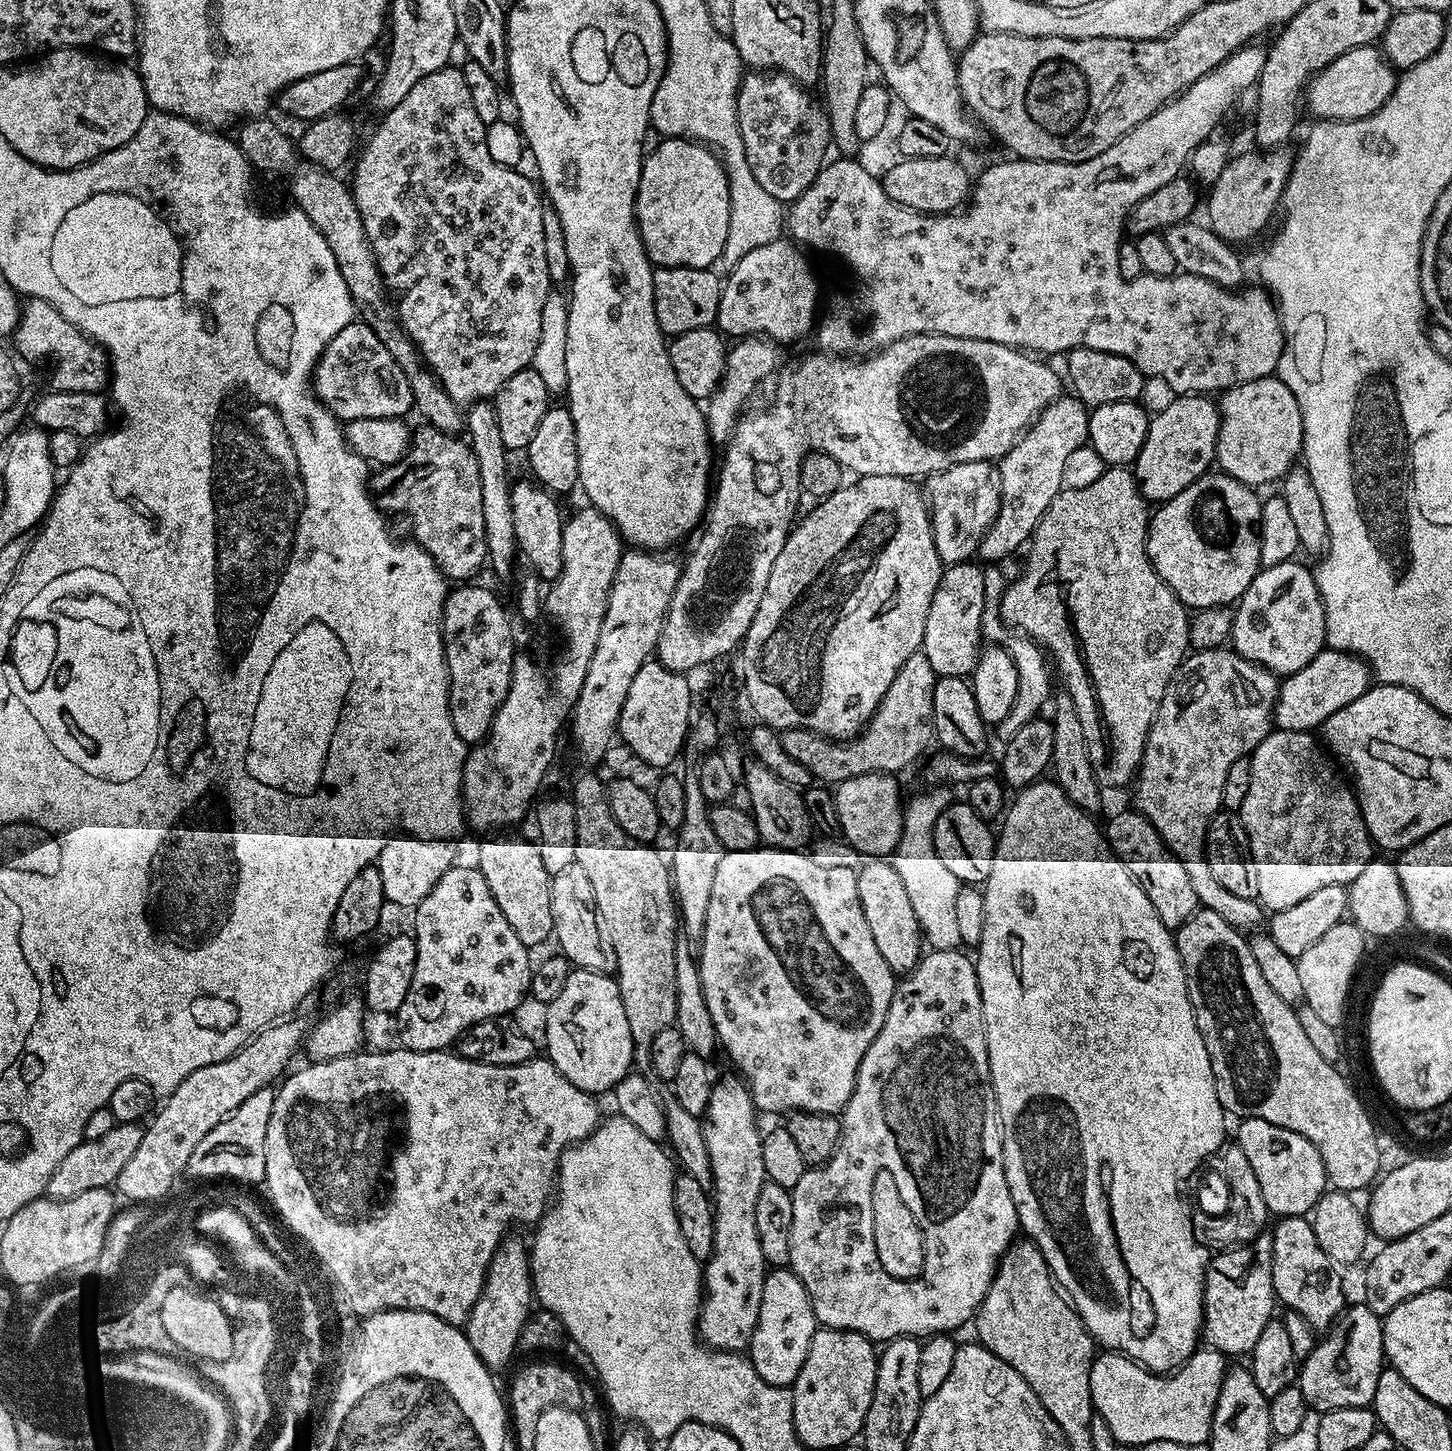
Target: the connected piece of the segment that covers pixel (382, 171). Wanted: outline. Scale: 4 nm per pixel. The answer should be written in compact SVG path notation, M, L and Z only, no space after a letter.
M449 66L438 70L434 74L426 74L426 78L422 78L422 82L418 82L418 86L414 86L414 90L410 90L410 94L406 94L406 98L402 98L402 102L398 102L398 106L394 106L394 110L383 113L379 117L379 120L380 125L373 130L372 137L368 140L368 145L365 148L363 145L355 157L354 165L356 164L356 169L352 172L352 180L350 179L354 202L358 204L358 214L362 214L362 226L366 226L366 238L374 250L376 261L380 267L380 273L384 275L385 285L392 290L400 288L400 300L398 296L398 317L400 324L404 328L406 335L416 344L424 363L431 369L433 375L440 380L441 386L445 388L446 394L453 399L454 403L459 406L477 404L479 400L495 397L498 389L506 386L506 382L510 382L510 378L514 378L514 374L518 374L518 370L531 365L532 359L534 358L534 349L538 346L538 334L542 334L542 306L546 306L547 296L553 287L553 283L550 274L546 270L546 250L542 247L542 214L544 213L545 205L542 203L541 189L535 183L532 185L523 176L523 171L507 168L506 166L498 166L498 162L494 162L494 158L490 158L490 149L486 147L486 126L482 122L482 118L478 118L478 113L474 111L474 101L470 98L470 89L466 86L466 78L459 67Z

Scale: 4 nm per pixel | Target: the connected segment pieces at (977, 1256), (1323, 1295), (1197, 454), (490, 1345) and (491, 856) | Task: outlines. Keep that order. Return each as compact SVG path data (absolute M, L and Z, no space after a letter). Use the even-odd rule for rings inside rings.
M955 948L929 951L921 955L914 970L897 983L890 998L890 1010L886 1010L886 1022L882 1022L878 1038L870 1042L870 1050L866 1050L858 1066L856 1085L839 1117L840 1141L834 1154L825 1164L809 1167L790 1189L794 1202L794 1222L790 1222L790 1267L792 1273L802 1282L802 1286L806 1286L806 1294L810 1294L810 1306L816 1315L817 1325L857 1332L873 1342L887 1342L900 1336L927 1338L937 1334L955 1333L955 1328L962 1327L967 1320L969 1323L975 1317L976 1309L984 1301L984 1296L992 1285L1004 1252L1012 1241L1017 1239L1018 1221L1014 1210L1014 1198L1010 1198L1010 1186L1006 1186L1004 1151L1000 1141L1000 1117L996 1114L996 1095L992 1089L988 1047L984 1037L982 998L973 957L969 953L967 956L966 953L968 952ZM883 1168L894 1174L901 1196L908 1201L910 1213L920 1222L921 1234L924 1236L925 1264L921 1274L912 1280L891 1277L882 1268L882 1263L875 1252L871 1183L874 1182L878 1170Z
M1281 1216L1271 1229L1274 1242L1272 1277L1276 1299L1285 1309L1302 1314L1313 1330L1331 1329L1346 1307L1344 1288L1340 1285L1337 1265L1318 1246L1312 1221L1308 1216Z
M1180 394L1172 400L1160 413L1153 415L1148 421L1146 442L1142 442L1142 450L1134 465L1136 486L1140 489L1145 501L1163 502L1174 498L1174 494L1182 494L1190 482L1204 475L1213 467L1216 458L1216 443L1220 430L1220 409L1215 399L1204 394Z
M509 1234L504 1237L498 1250L494 1250L494 1258L490 1262L482 1286L482 1294L478 1294L478 1302L474 1302L466 1325L470 1346L488 1369L504 1368L511 1362L512 1355L517 1355L522 1326L528 1321L530 1309L533 1307L531 1304L534 1304L534 1293L530 1248L515 1234Z
M496 834L493 840L481 842L478 867L482 878L486 878L486 886L490 886L490 894L494 894L502 914L506 914L506 922L510 922L514 934L518 934L518 942L529 948L553 935L550 914L552 878L546 866L542 866L539 843L532 841L531 844L528 840L508 835L512 834Z

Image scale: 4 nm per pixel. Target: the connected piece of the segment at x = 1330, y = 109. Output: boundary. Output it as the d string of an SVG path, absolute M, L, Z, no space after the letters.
M1358 46L1342 58L1334 58L1317 76L1312 77L1306 89L1306 108L1321 120L1361 120L1374 114L1394 94L1398 79L1397 69L1388 63L1379 47Z

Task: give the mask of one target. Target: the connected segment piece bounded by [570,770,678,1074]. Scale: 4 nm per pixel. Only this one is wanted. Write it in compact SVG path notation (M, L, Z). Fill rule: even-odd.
M595 771L584 773L572 784L570 799L574 806L576 819L576 864L586 870L590 886L594 886L596 914L608 937L610 946L614 946L616 955L615 977L622 994L622 1007L626 1009L626 1019L630 1025L630 1038L634 1042L632 1055L635 1067L641 1073L652 1072L650 1046L657 1034L673 1027L676 1023L676 986L674 984L674 950L678 935L678 909L672 891L672 873L667 859L655 852L655 847L631 840L618 826L614 814L608 805L608 790L605 781L595 776Z

